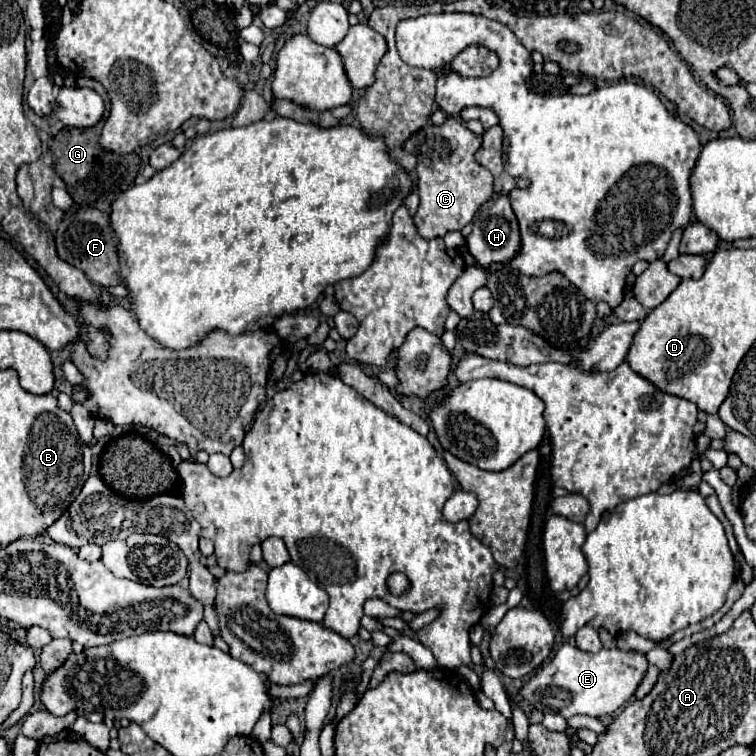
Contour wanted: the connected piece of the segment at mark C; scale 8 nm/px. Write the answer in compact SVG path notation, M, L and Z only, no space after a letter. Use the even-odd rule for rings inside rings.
M447 117L441 127L427 125L421 131L417 131L407 143L407 151L415 151L417 155L417 187L419 187L419 209L415 215L415 225L419 233L425 239L435 239L435 237L445 237L449 231L461 231L467 223L471 223L473 215L479 211L479 207L487 201L493 199L493 175L487 171L487 167L479 165L475 161L475 151L481 147L481 135L475 135L469 131L459 119Z

